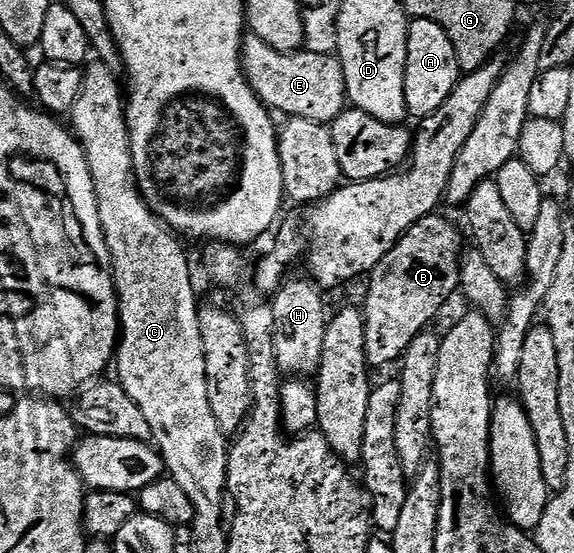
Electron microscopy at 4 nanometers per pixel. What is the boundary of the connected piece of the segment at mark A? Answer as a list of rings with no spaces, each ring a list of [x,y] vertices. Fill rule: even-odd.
[[[412,19],[408,24],[408,48],[404,74],[407,114],[423,117],[434,113],[444,104],[446,97],[450,97],[450,93],[461,78],[460,62],[454,53],[454,45],[450,37],[446,37],[442,25],[429,19]]]

